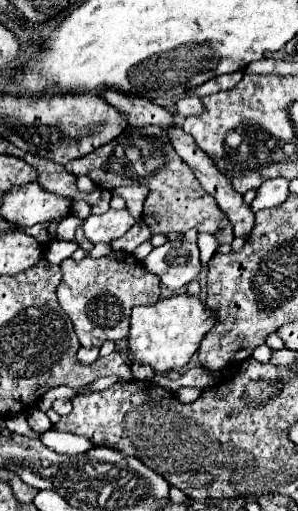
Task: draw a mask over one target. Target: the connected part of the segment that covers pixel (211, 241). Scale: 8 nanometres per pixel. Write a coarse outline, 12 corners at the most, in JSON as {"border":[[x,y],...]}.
{"border":[[198,235],[200,261],[202,267],[208,265],[216,251],[216,239]]}

